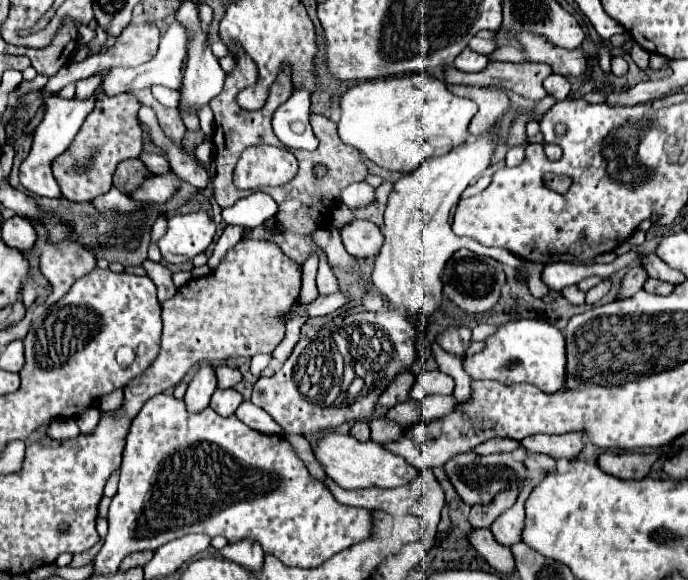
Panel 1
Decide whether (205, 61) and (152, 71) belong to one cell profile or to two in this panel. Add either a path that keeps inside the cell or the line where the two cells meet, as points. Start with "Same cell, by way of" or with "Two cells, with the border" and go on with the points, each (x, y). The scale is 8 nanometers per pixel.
Two cells, with the border (174, 18), (184, 23), (188, 33), (190, 33), (190, 45), (188, 45), (187, 59), (184, 63), (183, 79), (180, 81), (180, 88), (178, 90)

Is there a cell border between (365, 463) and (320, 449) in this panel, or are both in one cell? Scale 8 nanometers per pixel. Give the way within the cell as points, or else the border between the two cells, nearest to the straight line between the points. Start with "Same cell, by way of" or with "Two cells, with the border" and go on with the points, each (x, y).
Same cell, by way of (343, 451)

